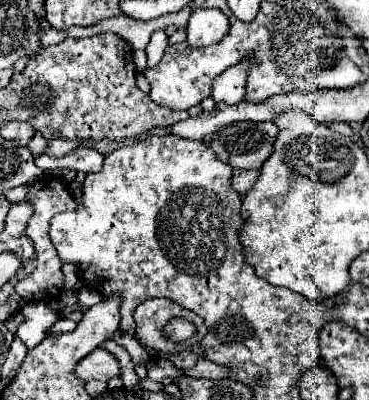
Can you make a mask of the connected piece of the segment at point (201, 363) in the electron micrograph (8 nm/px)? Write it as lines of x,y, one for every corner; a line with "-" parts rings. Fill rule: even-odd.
200,358
194,367
190,368
190,370
184,370
184,374
193,378
214,378
216,380
216,378
228,376
228,368
218,366
218,364
205,358

